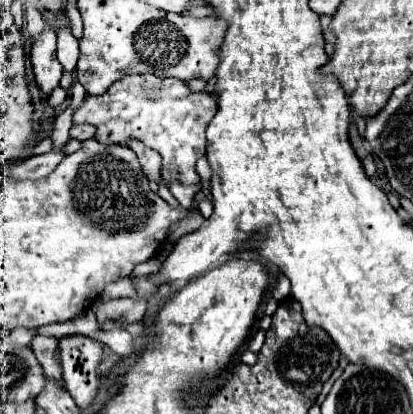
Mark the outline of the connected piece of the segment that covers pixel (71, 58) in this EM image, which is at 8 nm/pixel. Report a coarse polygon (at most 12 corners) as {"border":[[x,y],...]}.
{"border":[[71,28],[57,32],[57,60],[65,72],[75,72],[79,58]]}

